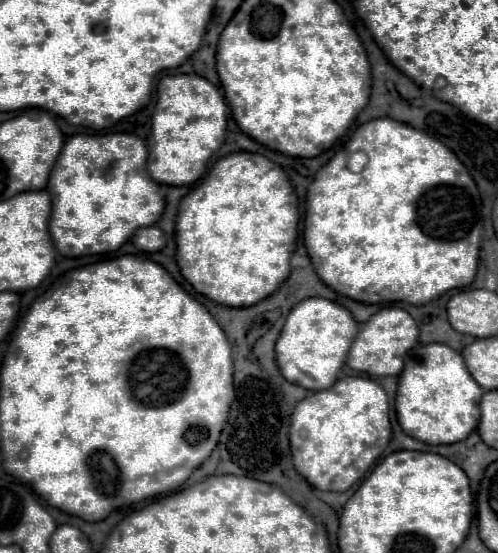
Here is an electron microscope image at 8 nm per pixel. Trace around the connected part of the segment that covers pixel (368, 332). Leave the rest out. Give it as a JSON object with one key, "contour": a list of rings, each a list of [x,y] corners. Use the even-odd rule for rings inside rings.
{"contour":[[[383,307],[367,323],[361,325],[361,331],[357,333],[357,337],[349,349],[347,365],[355,371],[363,371],[363,373],[375,375],[375,377],[399,375],[403,371],[403,357],[411,347],[415,347],[417,337],[419,337],[417,323],[405,309]]]}

